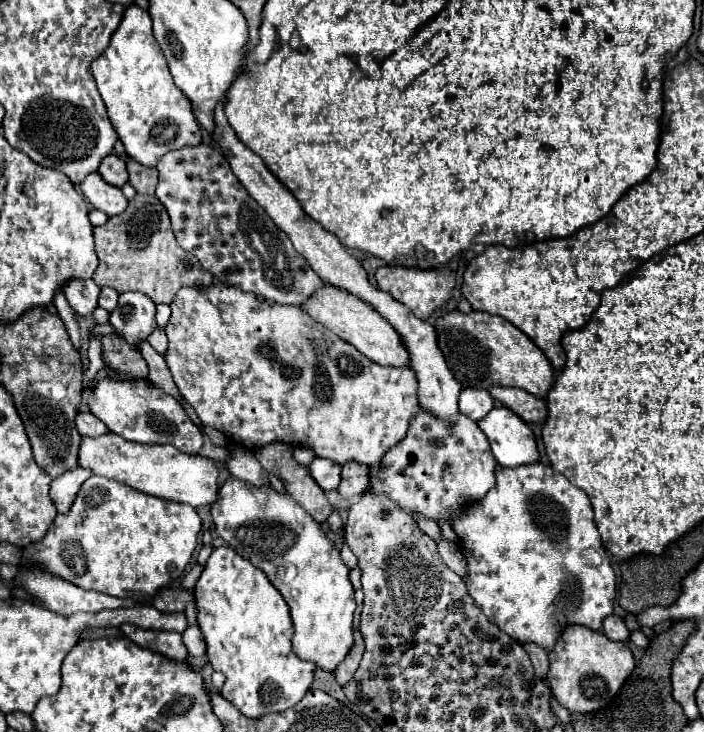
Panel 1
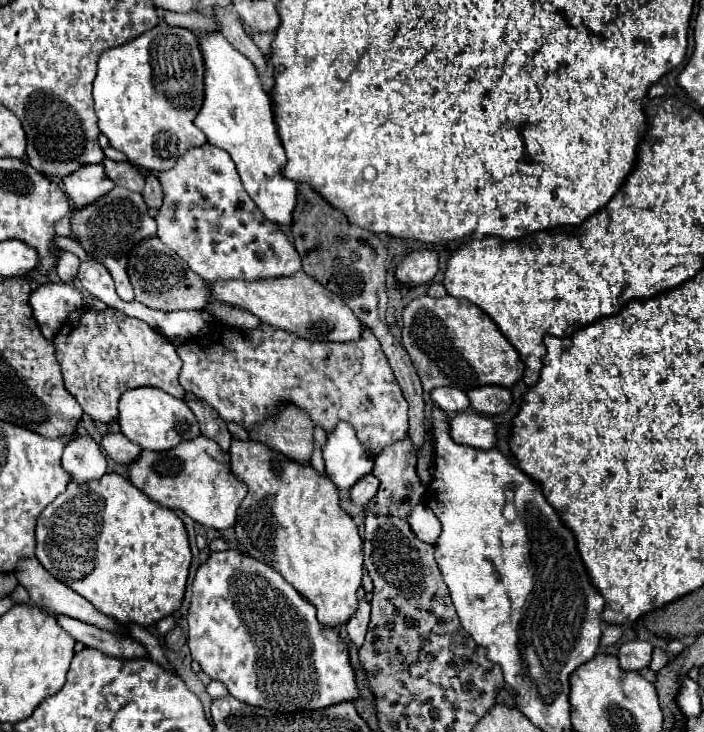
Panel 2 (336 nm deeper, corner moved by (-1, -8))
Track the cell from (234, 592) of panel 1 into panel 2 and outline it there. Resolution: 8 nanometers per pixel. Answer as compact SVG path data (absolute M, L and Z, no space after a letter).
M222 551L222 553L210 553L208 561L204 565L200 565L196 577L194 577L194 585L192 585L192 603L188 609L188 647L190 647L190 655L192 659L196 659L202 667L204 673L208 673L212 679L222 681L226 685L226 689L230 691L230 695L234 695L238 701L254 705L254 707L264 707L270 711L310 711L310 709L324 709L330 705L338 705L344 701L358 701L360 691L356 687L356 671L350 665L350 649L348 643L340 639L338 631L334 627L326 627L322 623L318 623L316 619L316 609L314 605L302 597L276 569L272 569L270 565L256 561L244 553L238 551Z

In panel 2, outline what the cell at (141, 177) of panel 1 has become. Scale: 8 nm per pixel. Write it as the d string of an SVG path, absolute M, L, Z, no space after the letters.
M152 173L152 175L146 177L146 185L144 185L142 197L146 199L146 205L148 207L160 209L160 205L162 205L162 185L160 185L156 173Z

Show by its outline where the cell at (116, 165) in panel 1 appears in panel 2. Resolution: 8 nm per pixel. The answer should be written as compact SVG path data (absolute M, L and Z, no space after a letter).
M104 159L102 161L106 175L120 187L126 187L130 191L142 191L146 177L140 173L140 169L128 161L112 161L112 159Z

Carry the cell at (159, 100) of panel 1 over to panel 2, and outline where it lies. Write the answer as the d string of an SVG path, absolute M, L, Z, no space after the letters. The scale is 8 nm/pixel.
M158 25L140 37L102 53L94 79L94 101L98 127L110 145L122 151L130 163L148 171L166 171L192 147L206 143L206 135L194 125L194 117L204 103L204 57L198 35L184 27Z

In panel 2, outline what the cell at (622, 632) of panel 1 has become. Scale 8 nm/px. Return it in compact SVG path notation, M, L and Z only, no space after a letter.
M626 641L618 651L618 661L624 671L640 671L650 665L652 645L648 641Z

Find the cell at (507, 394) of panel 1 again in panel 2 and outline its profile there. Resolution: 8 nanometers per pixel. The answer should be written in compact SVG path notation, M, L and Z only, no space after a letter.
M500 385L476 387L476 389L468 391L468 399L470 399L470 407L482 415L504 413L512 403L510 391L506 387L500 387Z

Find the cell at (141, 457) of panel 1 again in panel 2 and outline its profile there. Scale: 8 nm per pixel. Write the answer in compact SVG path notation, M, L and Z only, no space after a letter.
M202 435L190 441L182 441L168 451L142 451L140 459L134 461L134 465L128 469L130 481L152 501L168 509L180 509L204 527L218 531L234 527L238 505L248 491L246 483L232 473L230 455L222 451L214 439Z

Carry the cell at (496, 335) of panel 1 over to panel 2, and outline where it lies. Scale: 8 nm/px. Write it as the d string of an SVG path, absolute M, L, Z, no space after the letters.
M418 297L402 309L402 345L406 347L424 391L440 385L470 391L482 385L512 387L522 379L524 363L518 351L498 331L496 323L474 303L456 297Z

